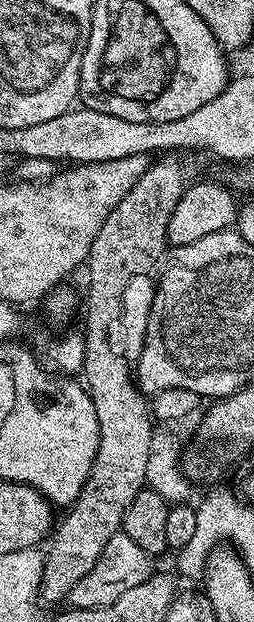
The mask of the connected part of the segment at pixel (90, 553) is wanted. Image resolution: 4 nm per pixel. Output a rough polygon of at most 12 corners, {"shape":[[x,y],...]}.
{"shape":[[150,161],[87,259],[83,385],[99,420],[87,484],[44,551],[64,603],[146,489],[151,406],[113,333],[162,261],[190,185]]}

